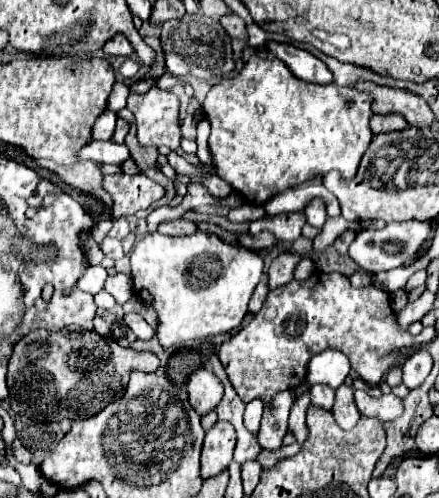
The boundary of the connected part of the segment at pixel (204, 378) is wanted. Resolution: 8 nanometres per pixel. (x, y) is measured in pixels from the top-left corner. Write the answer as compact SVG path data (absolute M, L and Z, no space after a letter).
M201 368L189 376L187 392L191 406L197 410L197 414L203 416L215 410L215 406L223 398L223 384L211 370Z

